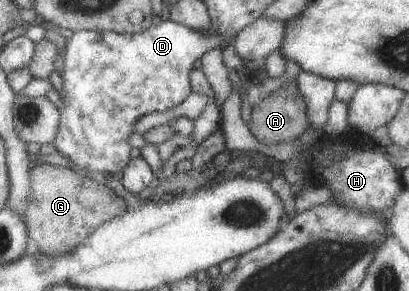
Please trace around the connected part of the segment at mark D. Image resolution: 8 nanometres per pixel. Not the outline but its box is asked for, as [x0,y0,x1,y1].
[53,18,235,179]

